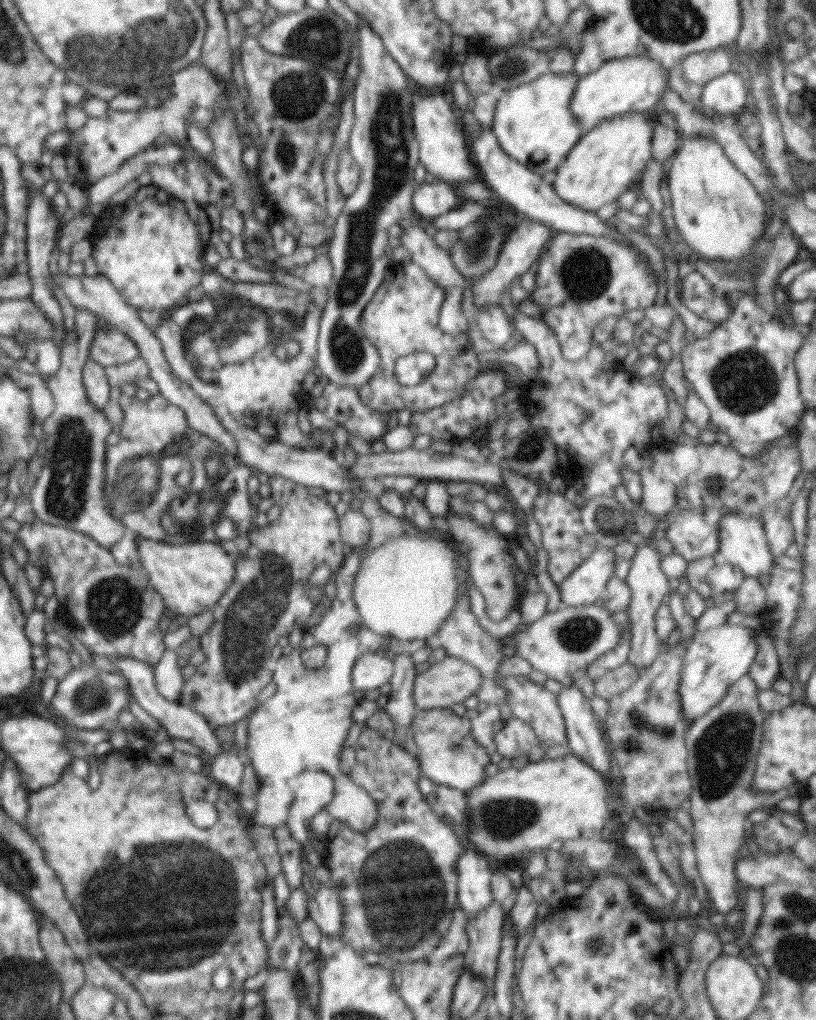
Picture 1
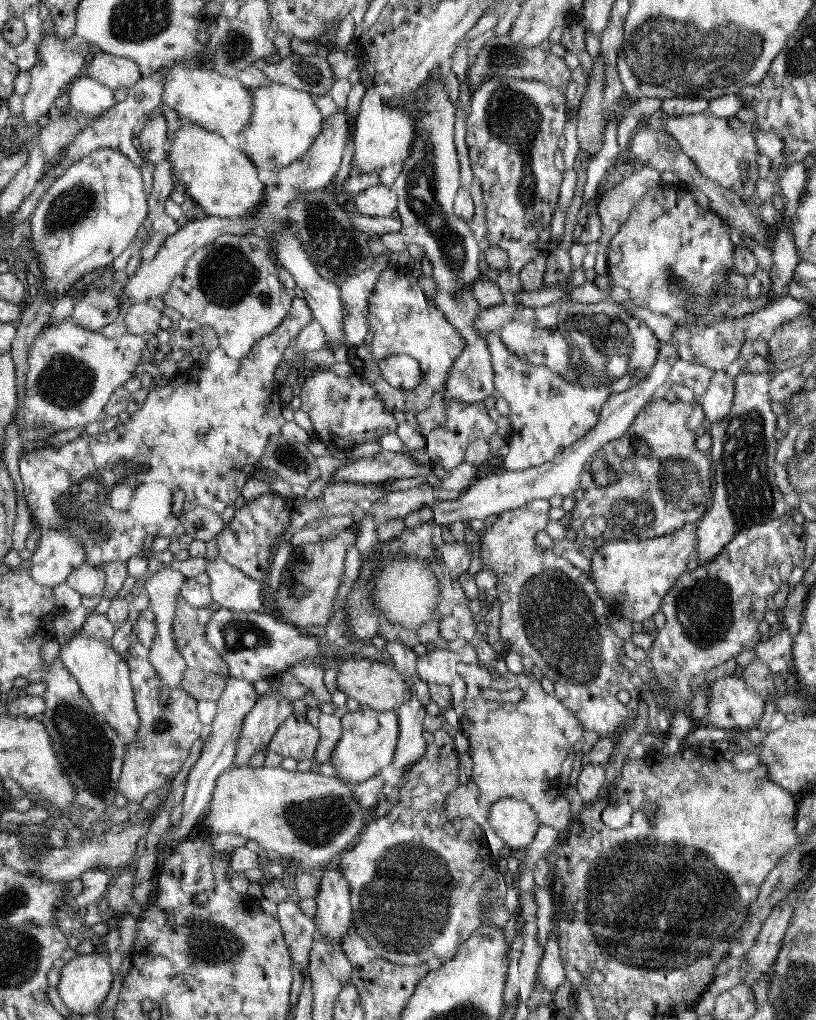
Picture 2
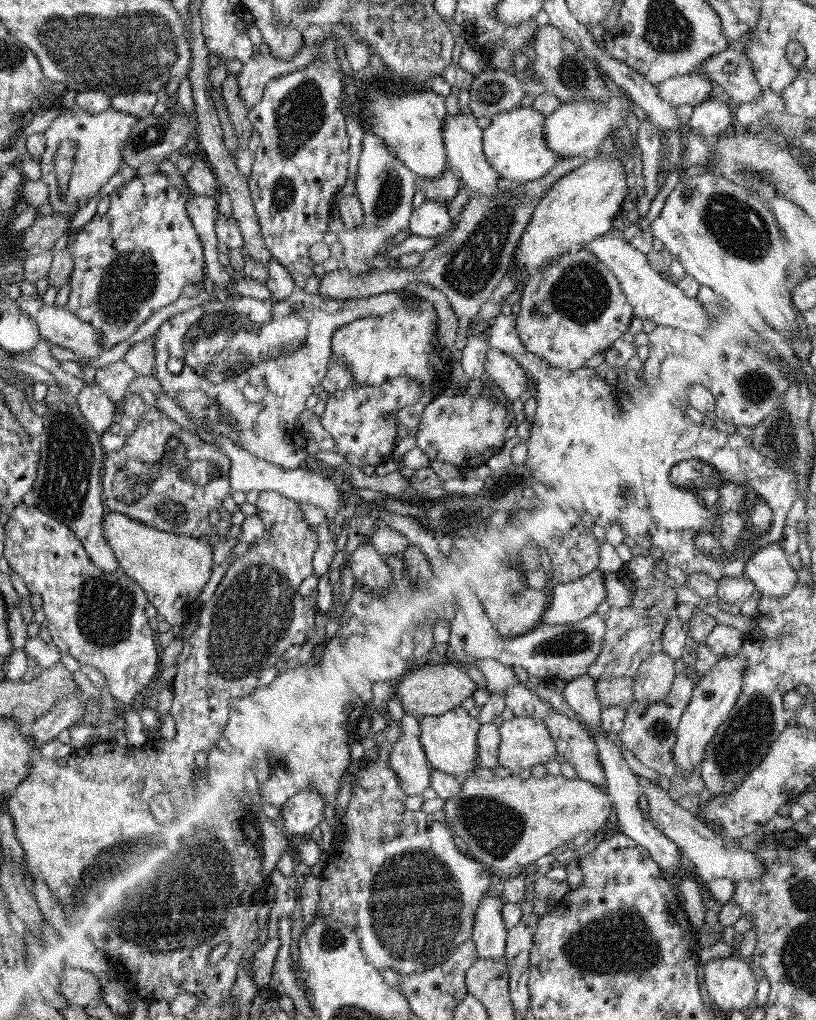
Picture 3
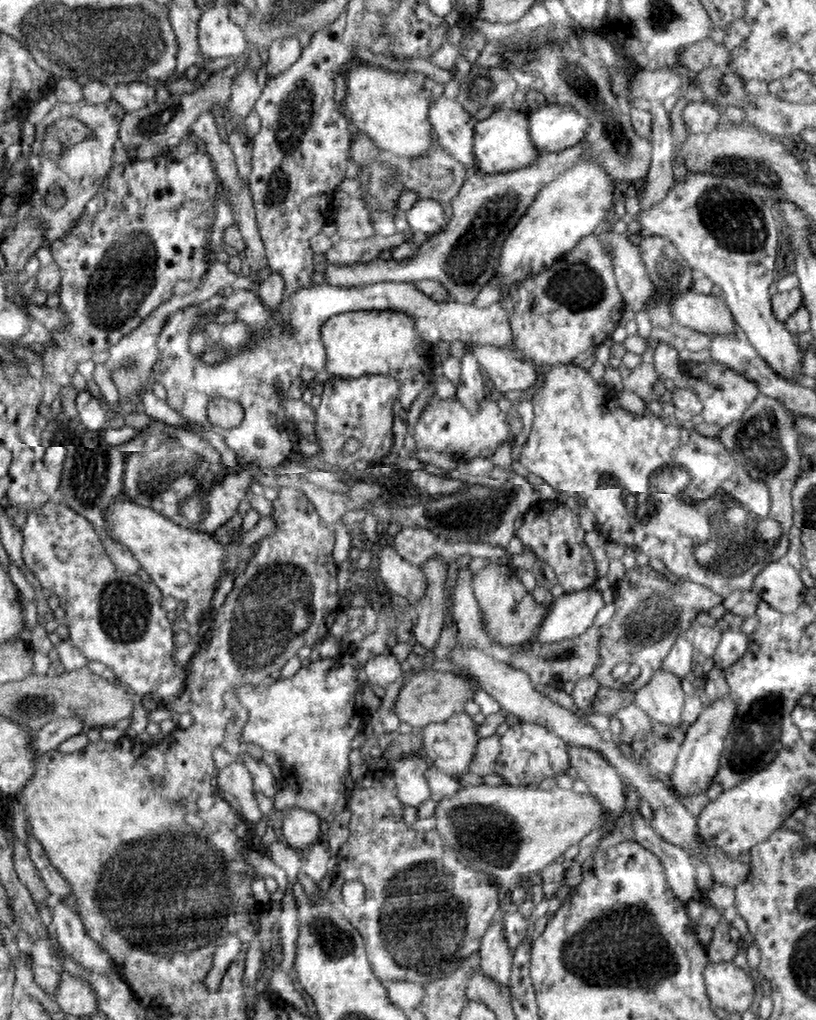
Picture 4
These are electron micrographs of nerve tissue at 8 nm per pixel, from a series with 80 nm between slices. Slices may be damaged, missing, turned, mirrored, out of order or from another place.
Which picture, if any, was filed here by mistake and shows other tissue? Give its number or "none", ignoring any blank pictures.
none

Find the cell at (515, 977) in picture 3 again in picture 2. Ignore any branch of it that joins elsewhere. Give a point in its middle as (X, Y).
(299, 930)

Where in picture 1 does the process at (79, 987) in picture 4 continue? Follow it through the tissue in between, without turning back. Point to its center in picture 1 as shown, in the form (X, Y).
(92, 1004)

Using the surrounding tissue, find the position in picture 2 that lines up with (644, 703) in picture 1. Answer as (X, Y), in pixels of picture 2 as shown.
(167, 704)

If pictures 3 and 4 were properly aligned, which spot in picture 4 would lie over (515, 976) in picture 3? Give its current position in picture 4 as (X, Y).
(521, 984)

